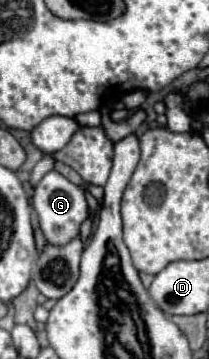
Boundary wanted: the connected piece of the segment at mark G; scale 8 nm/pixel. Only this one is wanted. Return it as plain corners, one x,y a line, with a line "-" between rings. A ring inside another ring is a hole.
52,170
48,172
34,188
34,198
32,198
32,206
38,214
40,220
40,228
46,236
46,240
54,246
64,246
70,240
74,240
78,236
80,224
88,218
88,204
84,198
82,188
78,188
76,184
72,184
70,180
66,180
60,172

